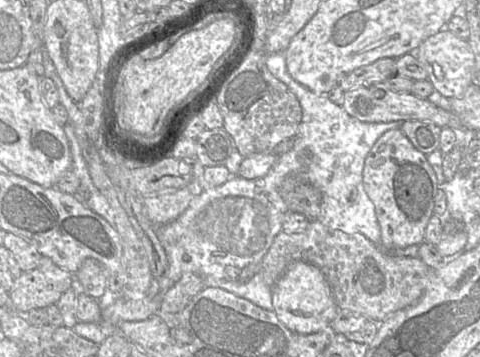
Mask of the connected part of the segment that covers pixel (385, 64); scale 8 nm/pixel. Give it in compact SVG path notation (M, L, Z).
M384 57L361 66L347 74L338 86L343 91L348 91L386 81L395 75L396 60L394 57Z

